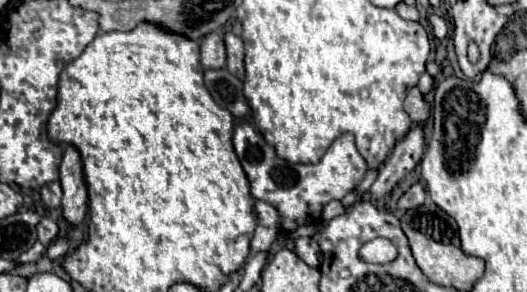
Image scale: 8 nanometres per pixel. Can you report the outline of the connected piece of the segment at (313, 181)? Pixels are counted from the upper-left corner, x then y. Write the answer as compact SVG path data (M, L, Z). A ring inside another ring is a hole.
M243 122L235 128L233 144L241 166L251 182L251 196L255 200L265 200L279 210L283 220L281 228L285 232L321 220L323 206L333 198L341 200L365 178L367 172L365 158L359 154L353 134L341 134L317 164L291 164L287 160L281 160L275 148L267 144L259 130L249 122Z

